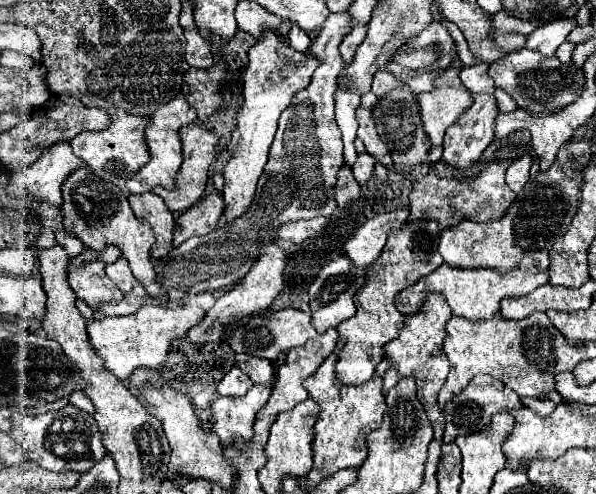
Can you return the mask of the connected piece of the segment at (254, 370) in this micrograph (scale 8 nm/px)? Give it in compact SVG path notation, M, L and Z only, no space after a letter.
M237 355L235 361L237 361L237 367L243 369L255 385L265 385L265 387L275 385L277 377L275 377L275 369L273 369L271 361L251 357L251 355Z

